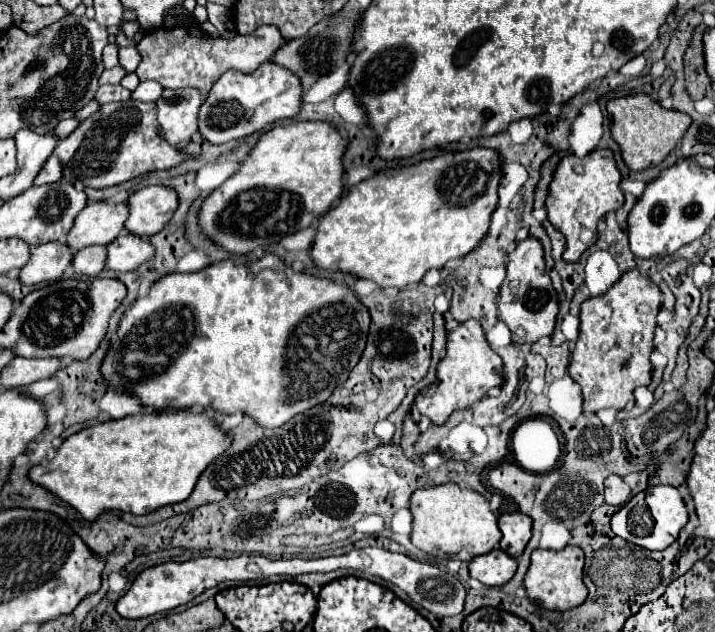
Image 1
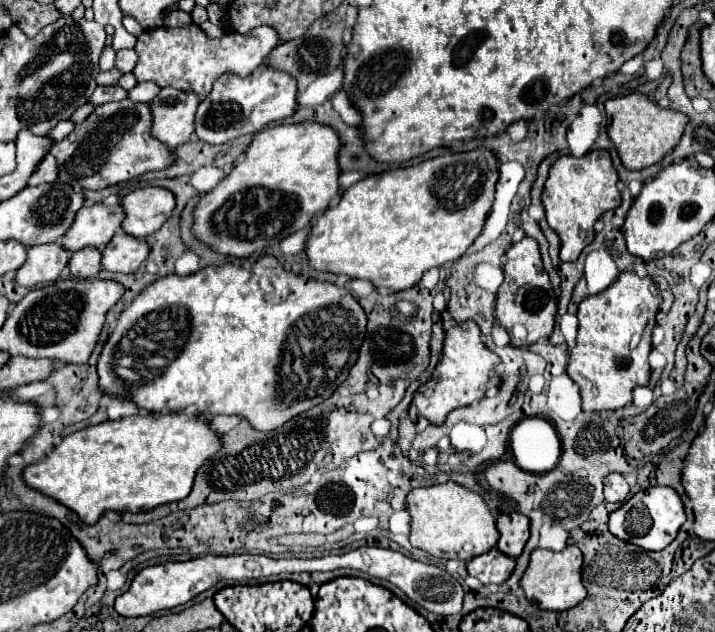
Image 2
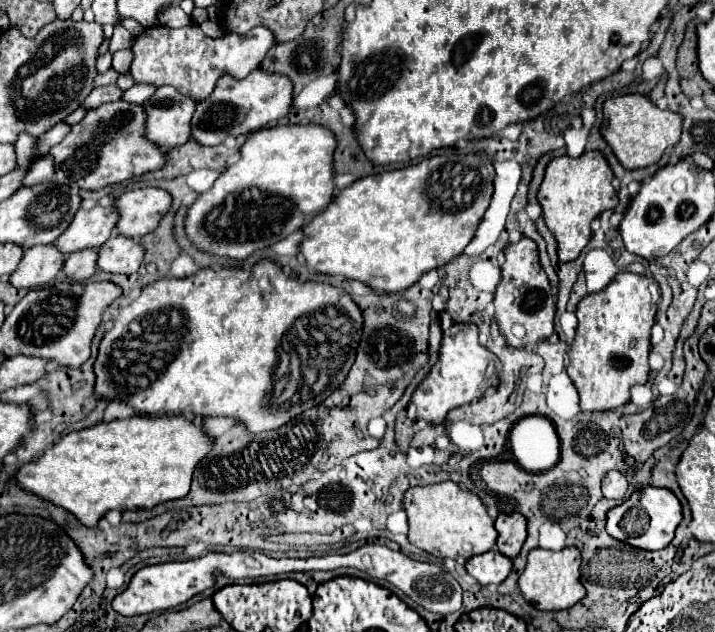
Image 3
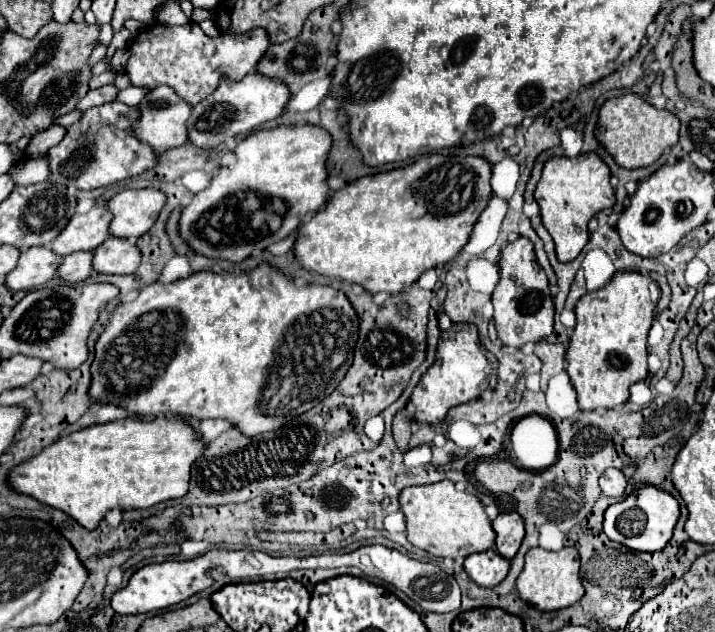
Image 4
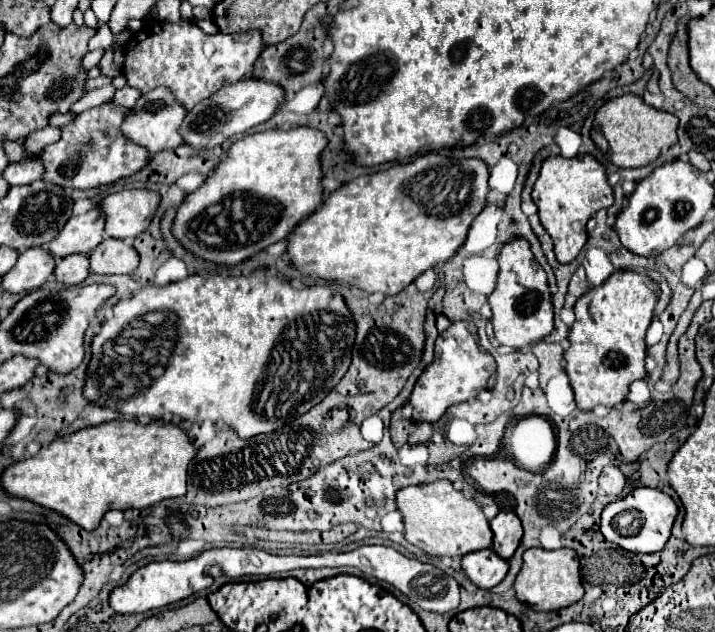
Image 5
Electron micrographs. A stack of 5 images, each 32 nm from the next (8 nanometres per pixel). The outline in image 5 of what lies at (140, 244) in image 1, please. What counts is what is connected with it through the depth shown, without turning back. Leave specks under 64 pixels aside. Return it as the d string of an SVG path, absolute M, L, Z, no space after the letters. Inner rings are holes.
M106 238L90 252L92 274L132 274L138 266L138 254L126 240Z

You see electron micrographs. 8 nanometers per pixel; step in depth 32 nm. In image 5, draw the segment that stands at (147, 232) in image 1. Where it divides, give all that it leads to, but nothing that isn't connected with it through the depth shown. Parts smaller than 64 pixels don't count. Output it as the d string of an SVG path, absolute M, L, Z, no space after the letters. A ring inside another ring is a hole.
M122 190L100 200L106 238L136 238L144 232L158 208L160 196L152 190Z

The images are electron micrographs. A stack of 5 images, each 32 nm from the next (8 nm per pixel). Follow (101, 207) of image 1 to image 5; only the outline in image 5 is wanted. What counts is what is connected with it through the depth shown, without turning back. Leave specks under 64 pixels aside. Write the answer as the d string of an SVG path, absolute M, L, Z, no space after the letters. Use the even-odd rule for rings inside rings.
M92 208L82 216L70 218L58 232L56 240L48 242L48 252L54 258L70 254L90 254L104 240L104 216Z

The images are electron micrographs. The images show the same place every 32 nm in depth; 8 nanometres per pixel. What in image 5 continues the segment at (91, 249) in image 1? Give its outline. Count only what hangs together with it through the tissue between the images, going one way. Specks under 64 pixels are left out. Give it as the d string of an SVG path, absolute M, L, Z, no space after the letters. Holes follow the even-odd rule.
M72 254L72 256L66 256L56 262L52 278L54 278L54 282L58 282L62 286L74 286L74 284L84 282L84 278L90 274L88 266L90 264L88 264L86 254Z

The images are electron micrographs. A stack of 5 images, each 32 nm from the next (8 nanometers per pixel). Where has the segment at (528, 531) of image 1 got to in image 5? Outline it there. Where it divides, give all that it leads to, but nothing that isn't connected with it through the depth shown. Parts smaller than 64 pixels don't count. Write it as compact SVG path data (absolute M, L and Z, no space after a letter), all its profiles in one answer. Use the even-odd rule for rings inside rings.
M498 512L492 520L490 520L490 528L494 534L494 552L508 560L514 550L520 544L522 538L522 524L518 520L518 516L514 512Z

